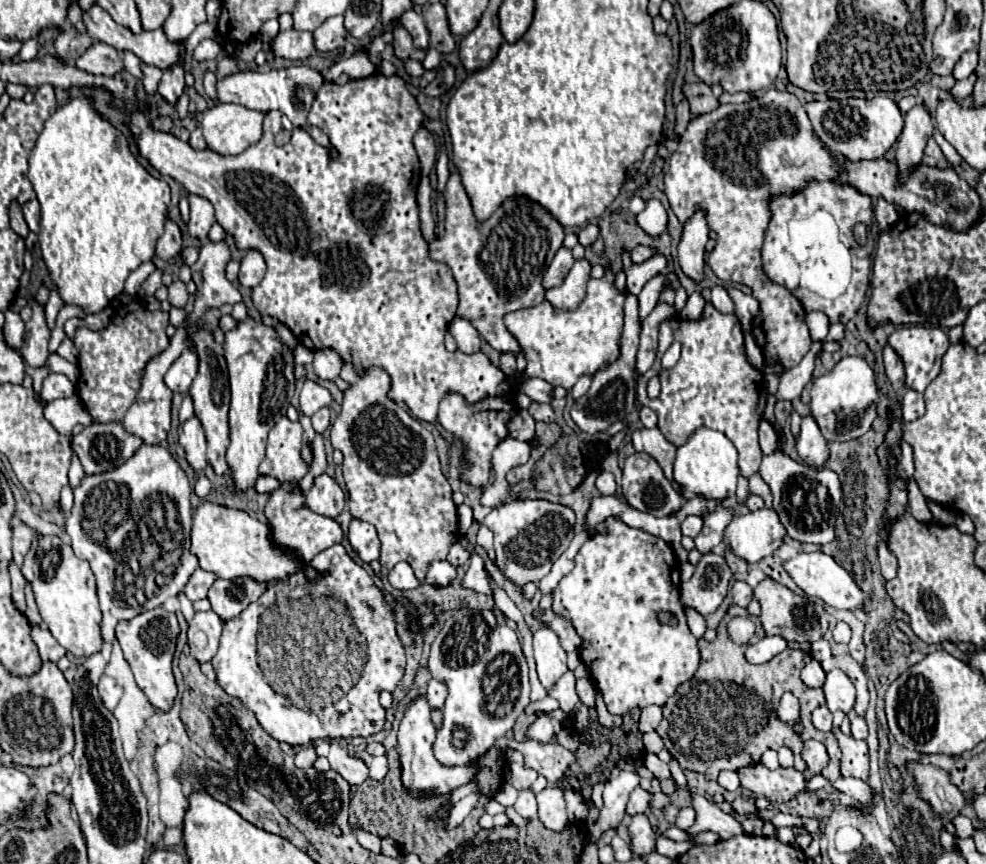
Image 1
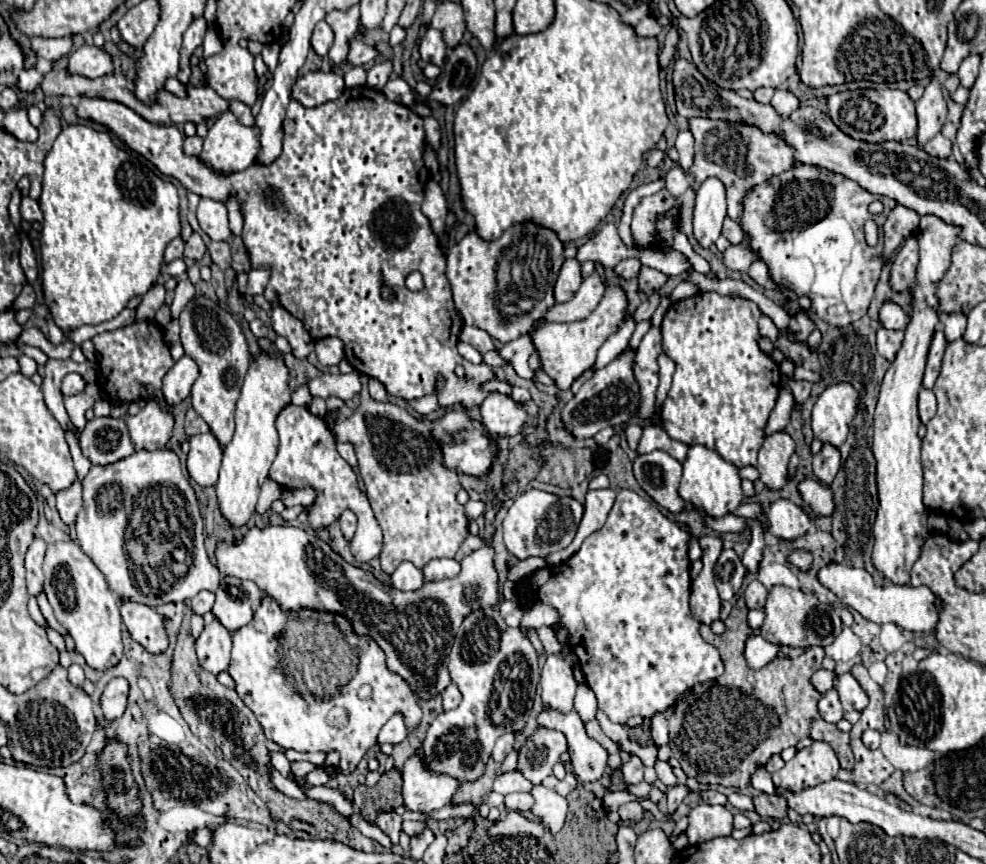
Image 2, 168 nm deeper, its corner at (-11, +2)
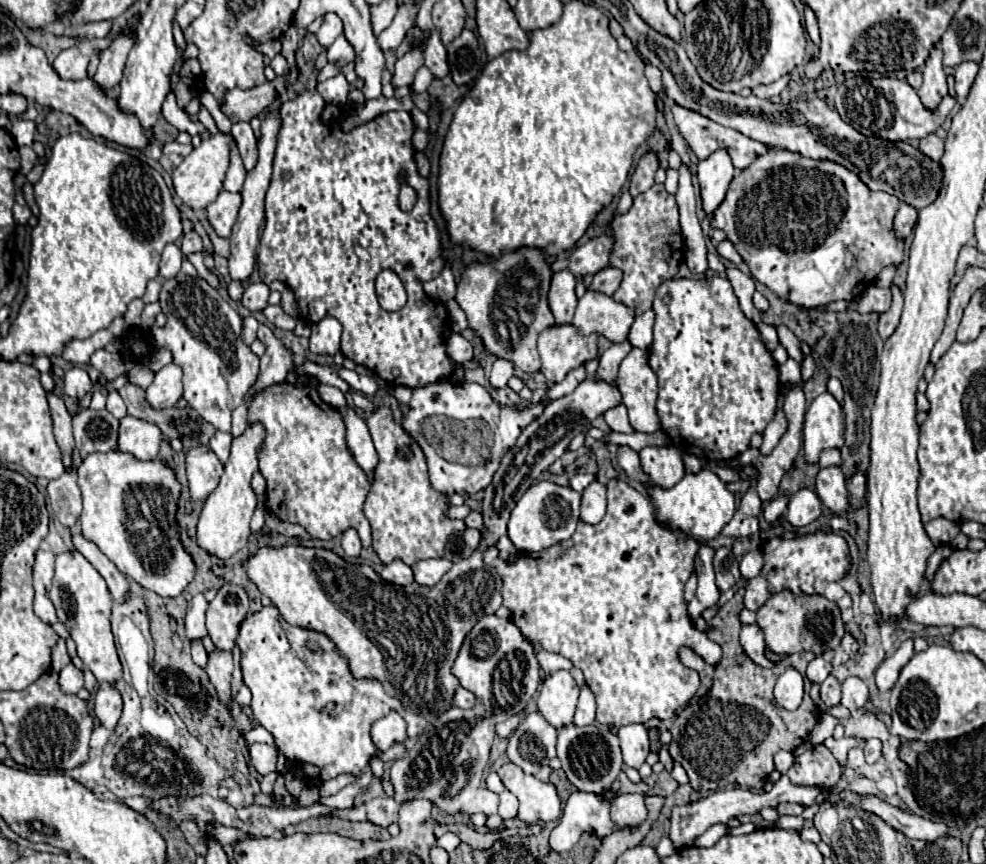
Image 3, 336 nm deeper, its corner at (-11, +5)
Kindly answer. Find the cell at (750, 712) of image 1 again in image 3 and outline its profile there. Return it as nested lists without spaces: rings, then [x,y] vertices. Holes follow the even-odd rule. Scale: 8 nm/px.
[[[740,587],[726,605],[718,607],[716,617],[708,621],[706,635],[722,647],[722,661],[714,671],[714,685],[708,697],[702,699],[702,703],[696,703],[696,709],[682,709],[670,727],[670,755],[686,769],[690,785],[696,791],[718,791],[730,783],[762,789],[774,771],[774,753],[780,749],[794,751],[798,745],[802,745],[814,729],[818,717],[816,705],[809,695],[812,684],[808,685],[808,681],[811,682],[805,675],[806,665],[814,655],[806,651],[790,655],[778,663],[778,669],[764,669],[752,663],[738,643],[738,633],[742,627],[738,615],[744,609],[742,597],[744,589]],[[786,665],[792,665],[804,679],[802,705],[794,711],[778,707],[772,695],[772,685]]]

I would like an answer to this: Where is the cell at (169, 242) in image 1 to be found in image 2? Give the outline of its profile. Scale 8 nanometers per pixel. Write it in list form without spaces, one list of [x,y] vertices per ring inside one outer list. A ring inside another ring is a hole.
[[[176,236],[168,246],[166,246],[166,254],[164,254],[164,262],[172,262],[176,258],[184,256],[184,240],[182,236]]]

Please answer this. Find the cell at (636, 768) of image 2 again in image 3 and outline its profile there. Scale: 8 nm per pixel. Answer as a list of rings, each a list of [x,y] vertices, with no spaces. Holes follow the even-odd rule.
[[[624,725],[618,729],[618,739],[620,739],[624,763],[628,767],[638,769],[650,751],[648,729],[644,725]]]

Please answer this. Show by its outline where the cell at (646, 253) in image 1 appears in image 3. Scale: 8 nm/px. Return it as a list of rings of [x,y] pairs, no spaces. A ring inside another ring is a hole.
[[[606,267],[602,271],[598,271],[590,283],[590,291],[598,291],[598,293],[604,293],[604,295],[612,295],[618,285],[622,281],[622,271],[620,269],[612,269],[612,267]]]

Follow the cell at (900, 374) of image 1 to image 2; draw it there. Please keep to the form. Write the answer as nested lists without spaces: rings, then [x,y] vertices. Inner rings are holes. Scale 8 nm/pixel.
[[[886,328],[878,330],[878,352],[888,362],[892,362],[894,356],[898,354],[898,348],[902,348],[902,336],[904,336],[904,332],[894,332],[894,330],[886,330]]]

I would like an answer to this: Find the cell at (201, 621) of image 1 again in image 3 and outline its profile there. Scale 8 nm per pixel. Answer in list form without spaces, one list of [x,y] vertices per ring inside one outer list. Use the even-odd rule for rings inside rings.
[[[216,649],[214,653],[208,655],[208,665],[204,669],[208,673],[212,685],[218,691],[218,699],[228,709],[232,709],[232,691],[230,691],[232,669],[234,669],[234,665],[232,665],[232,653],[230,651],[222,651],[222,649]]]

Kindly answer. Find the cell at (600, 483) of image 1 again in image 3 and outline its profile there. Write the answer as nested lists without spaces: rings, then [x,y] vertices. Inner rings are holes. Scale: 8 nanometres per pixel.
[[[576,473],[576,475],[572,475],[572,477],[570,477],[570,481],[568,481],[568,483],[570,483],[570,487],[572,487],[572,489],[582,491],[582,489],[584,489],[590,481],[594,481],[594,479],[596,479],[594,475],[588,475],[588,473]]]

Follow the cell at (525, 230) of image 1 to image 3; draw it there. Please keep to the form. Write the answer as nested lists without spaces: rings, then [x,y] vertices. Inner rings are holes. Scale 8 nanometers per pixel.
[[[518,249],[494,259],[486,265],[474,263],[464,269],[458,283],[456,301],[468,315],[470,327],[480,335],[486,353],[512,361],[524,373],[540,369],[540,355],[536,351],[538,335],[554,325],[554,315],[548,307],[552,271],[538,249]]]

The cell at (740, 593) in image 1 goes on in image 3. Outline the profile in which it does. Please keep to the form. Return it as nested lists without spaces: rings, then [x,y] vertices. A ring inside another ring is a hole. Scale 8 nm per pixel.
[[[758,575],[758,577],[750,579],[750,581],[748,581],[748,585],[746,585],[744,607],[746,607],[746,609],[750,609],[750,611],[758,611],[758,609],[766,603],[766,599],[768,599],[768,597],[770,597],[768,581],[766,581],[762,575]]]

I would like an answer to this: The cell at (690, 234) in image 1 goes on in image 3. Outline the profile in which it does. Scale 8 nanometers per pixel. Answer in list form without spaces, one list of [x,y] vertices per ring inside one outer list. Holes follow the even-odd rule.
[[[718,149],[710,157],[698,163],[698,181],[708,219],[712,217],[714,209],[724,201],[732,177],[734,177],[734,167],[726,149]]]

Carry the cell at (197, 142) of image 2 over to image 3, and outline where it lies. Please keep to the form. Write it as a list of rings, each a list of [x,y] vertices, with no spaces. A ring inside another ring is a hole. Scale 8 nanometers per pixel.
[[[176,141],[166,143],[164,149],[162,149],[162,153],[170,159],[172,167],[178,167],[178,165],[182,163],[182,159],[184,159],[190,151],[192,151],[192,145],[180,145],[180,143],[176,143]]]

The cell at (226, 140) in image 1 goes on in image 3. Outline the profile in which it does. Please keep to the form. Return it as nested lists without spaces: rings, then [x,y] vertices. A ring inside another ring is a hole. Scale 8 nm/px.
[[[210,135],[208,139],[202,139],[200,147],[196,147],[172,173],[172,183],[174,183],[174,193],[180,197],[182,205],[194,209],[194,211],[202,211],[206,209],[206,205],[210,205],[218,193],[222,191],[222,181],[230,163],[230,145],[228,141],[232,139],[232,135]]]

